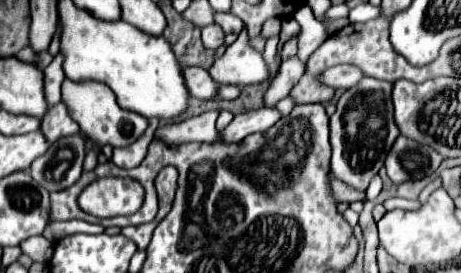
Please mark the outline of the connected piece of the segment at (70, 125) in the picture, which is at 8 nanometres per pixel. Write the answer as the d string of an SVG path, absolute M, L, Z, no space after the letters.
M63 103L51 107L41 119L41 133L45 135L47 143L55 143L61 137L69 137L79 133L79 125L69 117Z

